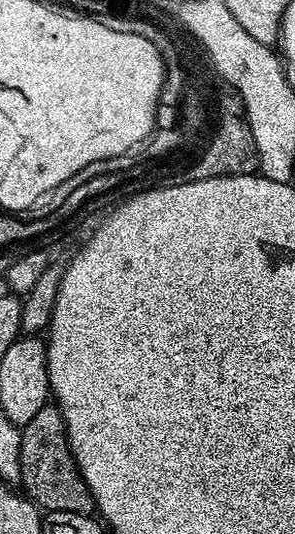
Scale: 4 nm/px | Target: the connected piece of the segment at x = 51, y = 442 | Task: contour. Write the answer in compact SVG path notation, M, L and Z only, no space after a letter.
M49 405L38 409L36 416L22 428L20 436L22 437L20 483L23 494L45 512L65 511L92 515L94 511L92 494L88 491L86 481L80 476L76 462L72 460L72 451L68 448L68 434L64 428L60 408Z

